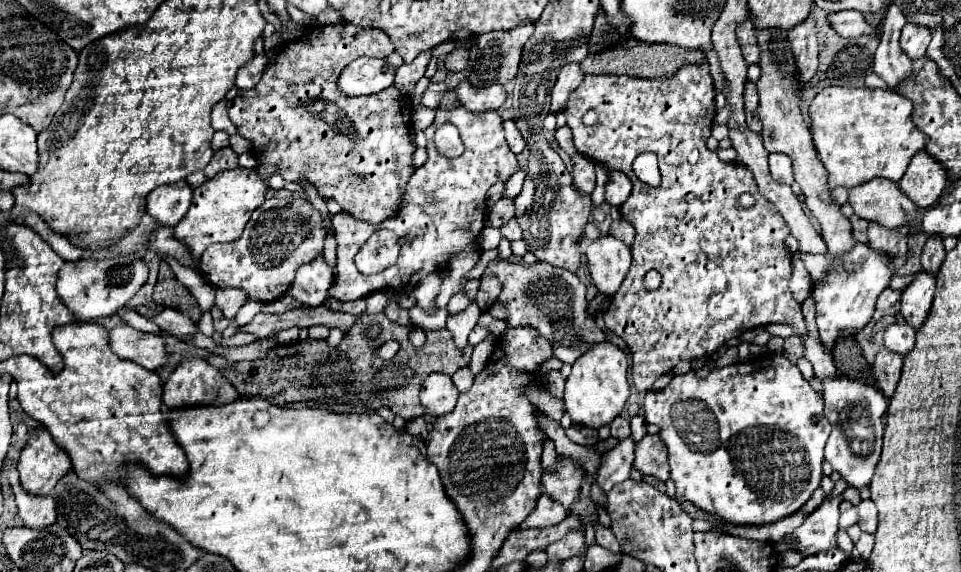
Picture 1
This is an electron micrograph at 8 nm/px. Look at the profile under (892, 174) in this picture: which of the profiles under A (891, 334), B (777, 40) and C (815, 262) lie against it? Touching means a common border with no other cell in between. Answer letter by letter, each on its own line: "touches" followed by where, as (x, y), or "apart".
A: apart
B: touches (817, 153)
C: apart

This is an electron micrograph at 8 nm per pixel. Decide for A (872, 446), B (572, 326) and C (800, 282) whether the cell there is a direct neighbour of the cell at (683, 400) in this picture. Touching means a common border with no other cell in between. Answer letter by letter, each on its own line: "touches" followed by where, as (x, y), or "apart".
A: touches (829, 424)
B: apart
C: apart

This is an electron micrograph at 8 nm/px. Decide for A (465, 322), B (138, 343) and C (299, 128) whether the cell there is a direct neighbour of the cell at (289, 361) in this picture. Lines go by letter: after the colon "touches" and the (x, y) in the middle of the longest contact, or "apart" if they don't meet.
A: touches (453, 339)
B: apart
C: apart

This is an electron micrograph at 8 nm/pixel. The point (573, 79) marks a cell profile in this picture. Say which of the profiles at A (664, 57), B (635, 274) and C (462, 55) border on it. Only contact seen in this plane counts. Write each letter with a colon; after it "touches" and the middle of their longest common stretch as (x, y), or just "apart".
A: touches (582, 68)
B: touches (572, 91)
C: apart

